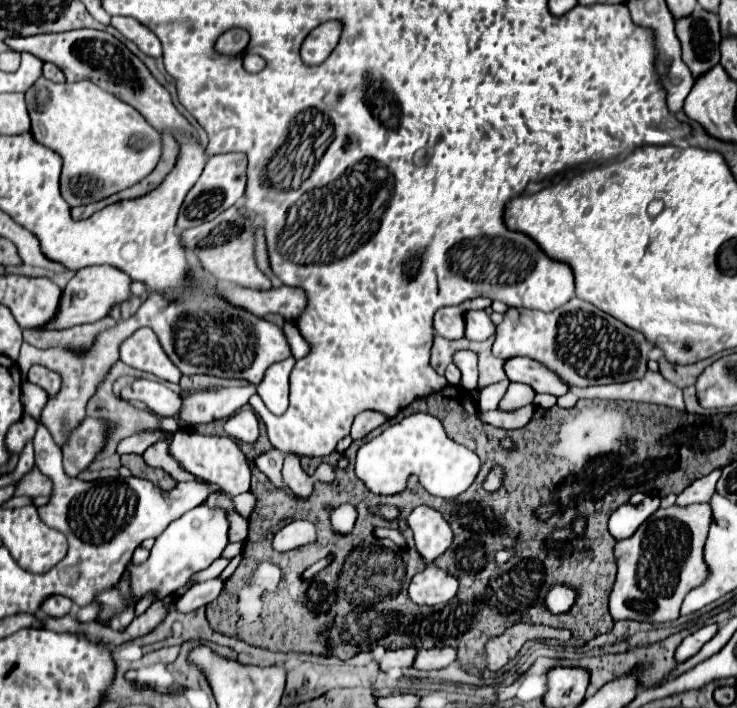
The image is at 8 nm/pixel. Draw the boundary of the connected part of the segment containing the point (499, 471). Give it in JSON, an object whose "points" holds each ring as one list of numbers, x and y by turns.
{"points":[[493,466,493,468,489,470,489,474,485,476,485,480,483,480,483,490,487,490,487,492,499,490,499,488,503,486,503,478,505,478,503,466]]}

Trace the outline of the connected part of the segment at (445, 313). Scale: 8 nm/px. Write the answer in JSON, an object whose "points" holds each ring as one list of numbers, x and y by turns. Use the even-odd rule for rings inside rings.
{"points":[[479,296,475,300,459,304,459,306,441,308,435,314,435,332,447,340,459,340,465,336,465,312,485,310,489,306,491,306,491,300]]}

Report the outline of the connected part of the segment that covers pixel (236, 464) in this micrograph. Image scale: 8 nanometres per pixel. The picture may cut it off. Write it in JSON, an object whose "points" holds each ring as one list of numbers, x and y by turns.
{"points":[[175,434,173,442,169,444,169,452,173,460,183,466,185,472,219,484,229,496,237,496,243,492,249,492,251,488,251,464,237,446,237,442,231,442,227,436,201,436,201,434]]}

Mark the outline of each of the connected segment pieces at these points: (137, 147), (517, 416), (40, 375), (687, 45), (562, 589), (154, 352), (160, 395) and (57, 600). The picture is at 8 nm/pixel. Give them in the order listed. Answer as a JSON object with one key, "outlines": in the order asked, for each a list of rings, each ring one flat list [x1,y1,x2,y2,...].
{"outlines":[[[41,76,25,92,25,102,35,140,63,158,61,196,71,208,103,200,137,184,159,162,159,132,135,108,89,80,57,84]],[[525,406,519,408,515,412,479,412,479,418,483,420,483,424,491,424,495,428,503,428,503,430,517,430,523,428,533,416,533,406]],[[33,366,29,372,27,372,27,382,31,384,37,384,41,388,45,388,45,392,49,396,55,396,61,388,61,376,45,366]],[[697,6,689,18,677,20,675,32,681,42,683,62,689,66,695,80,719,64,721,34,717,14,705,12,701,6]],[[555,584,545,596,545,608,551,614,563,614,571,609,577,599,577,593,566,585]],[[139,328,127,340,123,340,119,348,119,360,173,384,179,384,183,376,179,368,167,358,151,328]],[[135,380,131,386,121,390,121,400,125,402,143,402,151,410,163,416,174,417,182,404,181,396,165,388,161,382,153,380]],[[51,596,51,598,47,598,43,602,43,606,40,606,35,616,39,619,44,619,46,616,61,618,61,616,71,614,71,610,73,610,73,602,69,598,65,598,65,596]]]}

